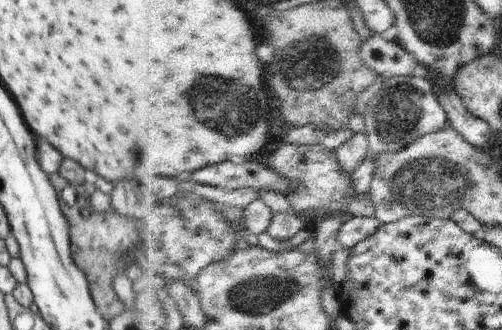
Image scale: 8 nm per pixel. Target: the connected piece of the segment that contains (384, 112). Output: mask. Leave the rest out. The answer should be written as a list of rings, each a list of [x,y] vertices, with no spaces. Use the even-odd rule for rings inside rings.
[[[413,75],[383,81],[365,115],[368,135],[371,137],[372,153],[354,174],[356,176],[356,196],[372,194],[376,158],[380,154],[402,151],[420,138],[438,133],[450,126],[448,112],[442,106],[438,94],[434,92],[433,83],[426,77],[417,78]]]

